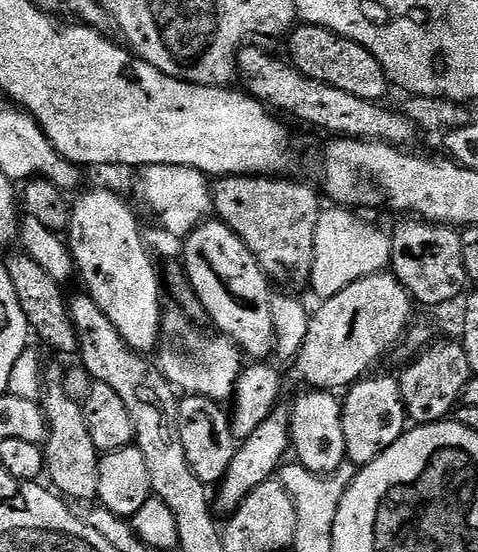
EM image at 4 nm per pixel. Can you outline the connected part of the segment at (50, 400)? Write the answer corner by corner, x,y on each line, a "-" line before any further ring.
57,370
48,371
47,382
53,387
43,394
43,409
47,433
43,443
45,452
45,469
50,478
52,489
58,495
77,502
92,503
99,492
99,464
102,455
95,448
95,440
91,440
91,428
87,428
85,408
64,390
57,386
61,382
61,374

